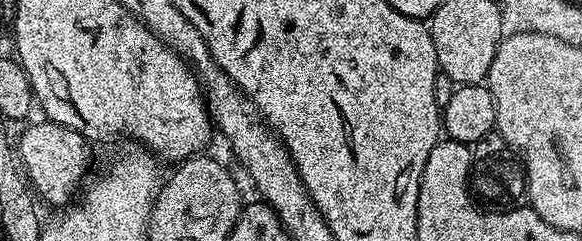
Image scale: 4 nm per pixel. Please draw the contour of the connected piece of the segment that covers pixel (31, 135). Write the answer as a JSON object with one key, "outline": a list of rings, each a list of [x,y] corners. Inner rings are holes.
{"outline":[[[39,121],[25,128],[20,142],[18,138],[18,157],[33,191],[43,201],[45,198],[50,205],[56,206],[52,208],[63,208],[77,197],[89,177],[88,165],[92,162],[93,147],[89,139],[74,132],[74,128],[60,126],[57,122]]]}

